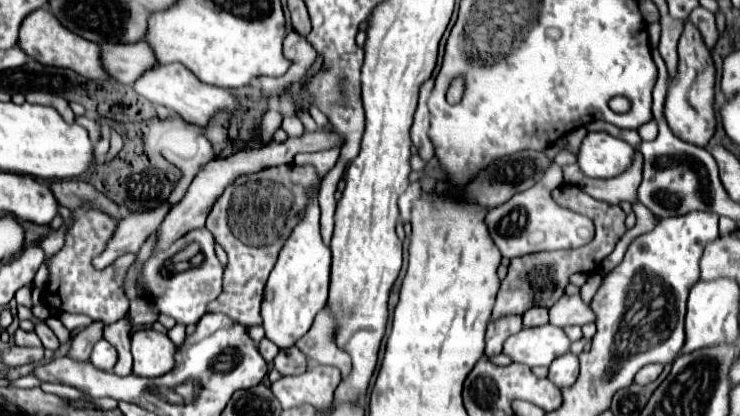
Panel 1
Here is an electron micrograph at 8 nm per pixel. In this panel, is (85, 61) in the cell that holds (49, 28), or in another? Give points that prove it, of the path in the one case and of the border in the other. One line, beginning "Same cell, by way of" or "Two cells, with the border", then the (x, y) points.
Same cell, by way of (66, 52)

